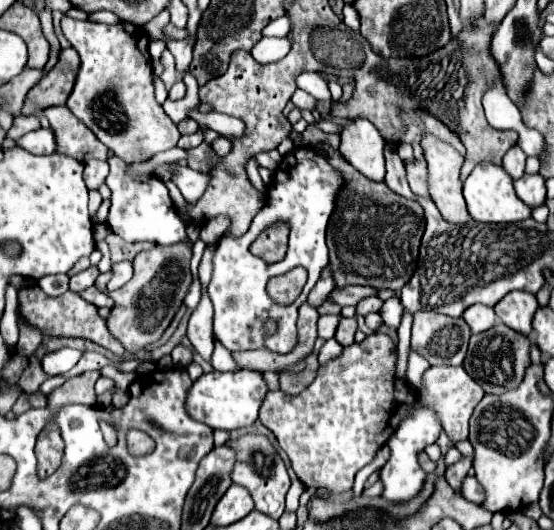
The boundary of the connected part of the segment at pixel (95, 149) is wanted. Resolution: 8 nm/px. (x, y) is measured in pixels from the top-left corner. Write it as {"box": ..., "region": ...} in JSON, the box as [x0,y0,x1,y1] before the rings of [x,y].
{"box":[44,105,106,163],"region":[[[66,105],[50,107],[44,111],[44,115],[48,117],[50,127],[56,135],[58,153],[74,157],[82,163],[90,159],[106,159],[106,145],[102,145],[98,137],[94,137],[94,133],[90,133],[90,129],[86,129],[86,125],[82,125],[82,121],[78,121],[78,117],[66,109]]]}

